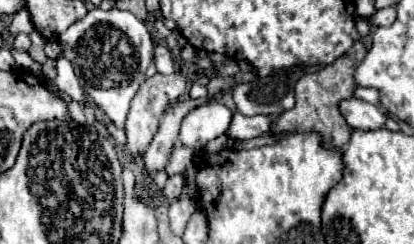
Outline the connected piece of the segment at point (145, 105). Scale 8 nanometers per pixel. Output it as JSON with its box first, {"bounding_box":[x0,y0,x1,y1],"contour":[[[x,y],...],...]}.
{"bounding_box":[124,73,186,159],"contour":[[[156,73],[154,77],[146,79],[142,83],[142,87],[138,89],[138,93],[134,95],[132,103],[130,103],[130,111],[128,111],[128,119],[126,119],[126,135],[128,135],[128,145],[124,149],[126,157],[132,159],[136,153],[144,153],[158,129],[158,121],[160,121],[160,115],[164,113],[164,109],[170,105],[172,97],[170,95],[176,95],[176,101],[178,97],[184,93],[184,87],[186,87],[186,79],[178,73],[172,73],[172,75],[160,75]]]}

